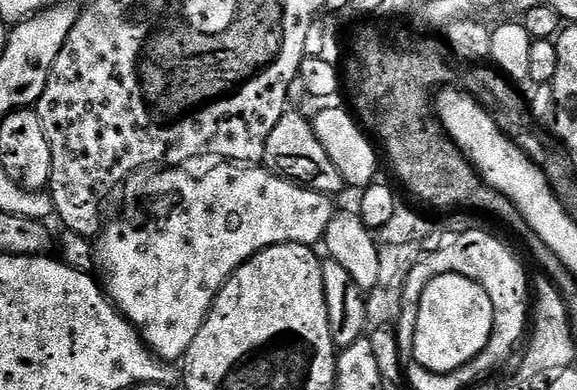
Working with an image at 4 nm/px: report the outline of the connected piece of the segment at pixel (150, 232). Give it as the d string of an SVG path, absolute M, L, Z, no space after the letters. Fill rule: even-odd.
M216 165L220 166L198 176L198 184L184 194L182 208L174 214L160 208L156 200L158 182L151 176L145 177L136 190L140 210L126 211L125 223L112 222L109 226L107 223L94 246L99 269L104 269L102 285L116 309L140 333L145 346L157 358L173 364L179 363L190 344L194 344L194 336L198 336L198 328L202 328L218 292L239 266L258 252L278 244L315 247L323 239L334 213L329 195L305 190L287 178L279 178L263 165Z

